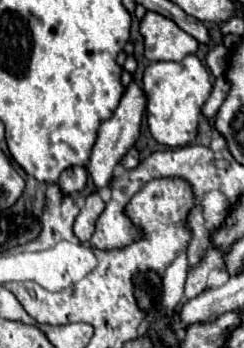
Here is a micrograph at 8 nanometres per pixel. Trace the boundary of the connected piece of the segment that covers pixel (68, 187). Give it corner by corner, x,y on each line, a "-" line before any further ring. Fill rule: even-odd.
76,165
76,167
66,169
66,171
60,175
60,181
58,181
58,183
60,183
60,189
62,189
64,193
72,195
72,193
82,191
82,189
86,187
86,181
88,181
86,169
80,167
80,165

